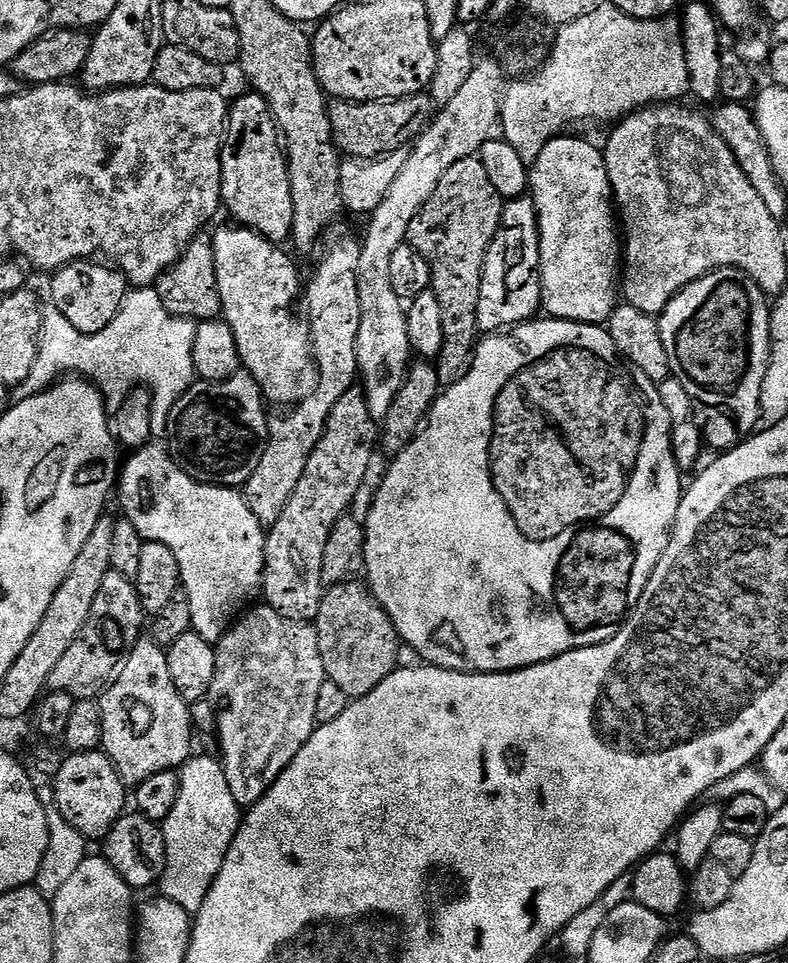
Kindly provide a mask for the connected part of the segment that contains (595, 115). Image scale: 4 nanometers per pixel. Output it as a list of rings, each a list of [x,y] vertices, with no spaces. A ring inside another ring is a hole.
[[[601,2],[582,18],[563,25],[555,33],[547,62],[533,76],[523,77],[519,84],[520,100],[516,100],[512,90],[505,91],[502,97],[499,127],[502,129],[502,139],[510,142],[510,146],[514,146],[524,160],[531,161],[535,153],[542,151],[567,129],[564,128],[567,124],[576,124],[579,120],[619,122],[642,108],[683,101],[683,96],[687,97],[689,91],[680,25],[672,18],[635,20],[633,16],[618,10],[615,3]]]

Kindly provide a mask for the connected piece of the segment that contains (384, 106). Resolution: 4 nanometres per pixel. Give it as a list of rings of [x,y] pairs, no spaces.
[[[424,92],[403,96],[401,100],[336,100],[328,106],[333,141],[345,157],[353,160],[378,160],[400,148],[409,147],[432,123],[433,115],[432,100]]]

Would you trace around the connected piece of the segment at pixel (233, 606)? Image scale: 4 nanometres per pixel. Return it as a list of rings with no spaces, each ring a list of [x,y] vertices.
[[[149,442],[142,448],[135,449],[128,461],[123,461],[118,472],[118,492],[121,492],[120,504],[124,507],[123,515],[142,534],[144,540],[162,542],[170,546],[174,558],[178,558],[180,583],[183,595],[190,602],[192,631],[197,632],[213,646],[218,643],[234,621],[249,607],[252,595],[264,587],[264,541],[265,525],[250,514],[243,495],[234,488],[219,488],[217,484],[203,484],[190,474],[183,472],[172,459],[167,447]]]

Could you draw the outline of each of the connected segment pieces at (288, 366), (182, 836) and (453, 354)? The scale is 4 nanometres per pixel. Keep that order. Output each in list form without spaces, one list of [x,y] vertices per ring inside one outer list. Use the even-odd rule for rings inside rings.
[[[231,226],[211,233],[214,246],[214,270],[218,274],[218,294],[222,298],[222,318],[234,330],[234,342],[238,342],[238,354],[243,371],[260,387],[260,394],[269,405],[292,406],[301,399],[300,383],[308,368],[313,367],[312,331],[307,323],[292,313],[292,307],[302,292],[302,276],[296,273],[296,264],[283,252],[279,243],[267,240],[249,228]]]
[[[193,755],[179,769],[178,802],[174,802],[174,810],[170,810],[162,822],[166,866],[160,875],[158,888],[167,900],[178,902],[178,906],[190,914],[200,912],[242,819],[241,806],[234,802],[234,794],[230,794],[230,782],[226,782],[223,763],[212,756]]]
[[[479,155],[467,156],[462,158],[462,162],[454,162],[454,166],[450,166],[450,170],[446,170],[446,174],[442,174],[442,182],[438,182],[438,190],[434,190],[434,194],[430,194],[430,202],[426,202],[426,206],[422,206],[422,210],[418,210],[414,222],[410,222],[407,243],[412,244],[414,250],[418,250],[418,254],[422,254],[422,258],[426,258],[426,262],[432,264],[432,287],[430,291],[438,298],[438,306],[442,310],[442,334],[444,335],[444,341],[442,342],[442,350],[434,361],[441,385],[447,386],[458,383],[472,365],[472,357],[478,343],[476,319],[478,318],[478,298],[480,297],[480,287],[482,286],[484,263],[486,262],[486,254],[490,250],[490,242],[494,242],[494,238],[500,229],[500,219],[504,213],[505,203],[504,197],[498,194],[498,190],[494,190],[494,185],[492,185],[490,177],[486,174],[486,166],[482,166]]]

